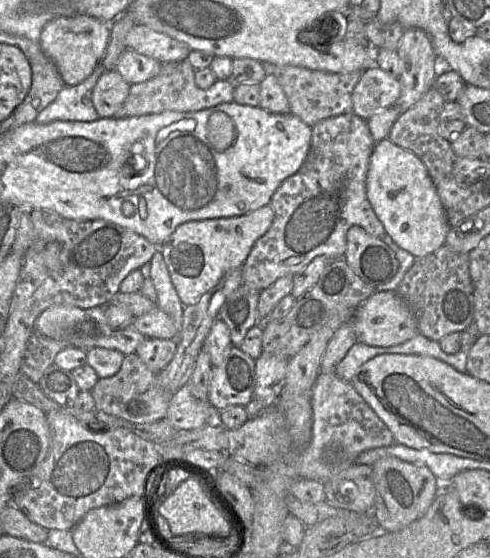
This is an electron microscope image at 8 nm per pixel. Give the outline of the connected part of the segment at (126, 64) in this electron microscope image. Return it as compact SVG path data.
M126 49L120 55L115 71L129 83L137 84L150 80L159 75L162 63L159 61L139 54L138 52Z

